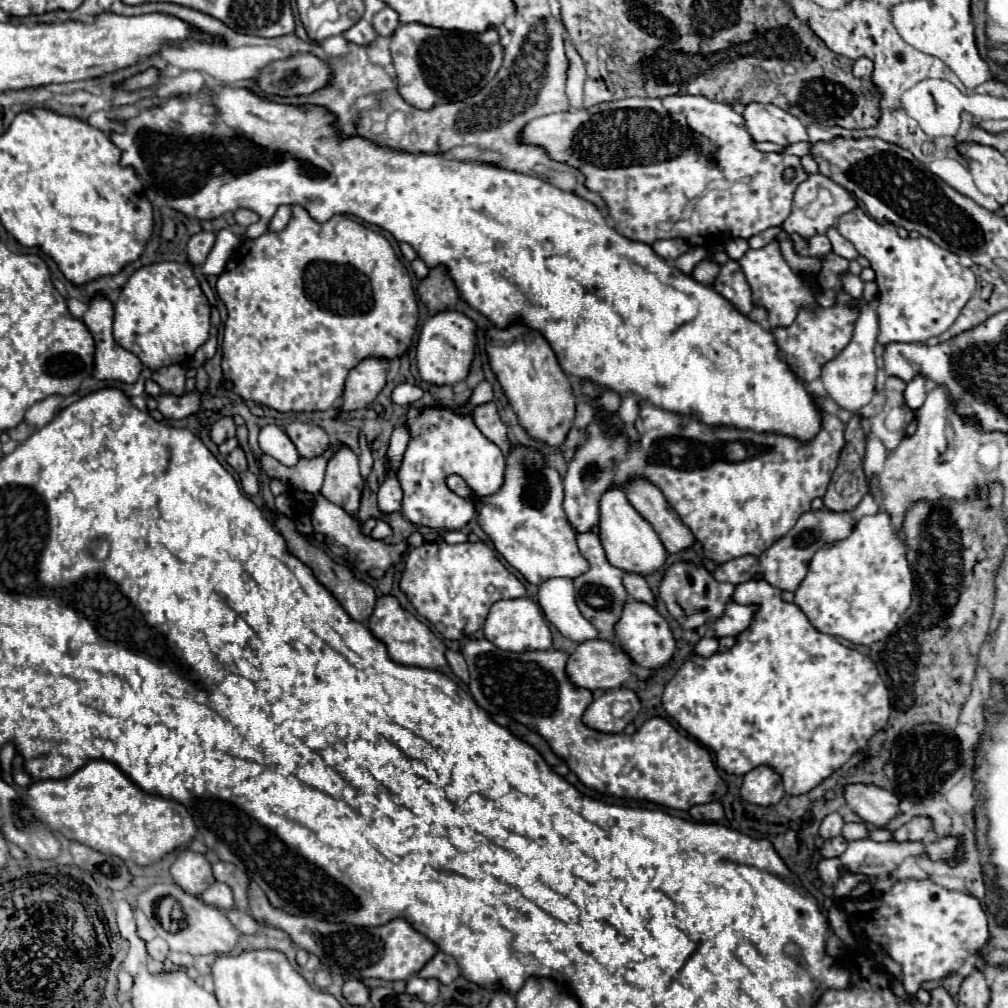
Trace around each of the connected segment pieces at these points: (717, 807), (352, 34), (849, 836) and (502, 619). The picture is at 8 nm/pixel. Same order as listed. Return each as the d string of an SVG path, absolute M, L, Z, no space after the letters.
M713 801L713 803L703 803L703 805L697 805L697 807L691 807L687 811L695 821L703 821L703 823L713 823L713 821L721 821L723 819L723 807L721 803Z
M359 19L349 31L345 31L343 37L351 43L357 43L357 45L369 45L377 37L377 33L367 19Z
M847 823L843 827L843 837L847 841L855 841L855 839L865 839L867 837L867 829L861 823Z
M527 597L521 599L503 599L491 605L487 621L483 625L483 635L495 647L503 651L545 651L551 649L551 631L547 619L543 617L537 603Z

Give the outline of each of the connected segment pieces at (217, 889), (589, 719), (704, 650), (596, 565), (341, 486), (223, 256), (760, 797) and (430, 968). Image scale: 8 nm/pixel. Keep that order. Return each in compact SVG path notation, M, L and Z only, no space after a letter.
M217 881L211 883L211 885L201 893L201 899L203 899L205 903L215 905L215 907L225 909L225 911L233 909L233 893L231 893L229 885L225 885L225 883L217 883Z
M611 689L595 699L583 713L583 723L601 733L621 733L635 719L641 703L631 689Z
M715 637L703 638L694 647L694 653L701 657L709 657L717 653L717 639Z
M579 533L577 543L579 543L579 549L581 549L581 555L589 561L591 567L589 567L587 573L583 573L575 579L575 603L581 611L581 615L597 627L599 639L613 641L615 639L615 623L617 623L617 619L621 619L623 605L629 599L629 595L623 587L623 571L609 565L607 557L605 557L605 551L603 551L603 545L601 545L597 535Z
M341 445L327 463L321 495L345 509L351 517L357 517L361 491L363 479L359 475L357 455L351 451L351 447Z
M221 229L217 233L217 241L207 256L207 261L201 267L201 273L203 275L221 275L221 271L225 271L225 263L229 261L231 253L237 245L239 245L239 239L235 239L235 235L231 231Z
M755 767L743 777L741 799L753 805L775 805L783 799L783 785L779 775L771 767Z
M437 951L437 955L433 955L433 959L429 959L429 963L425 963L425 967L417 973L417 977L421 977L421 979L435 977L443 985L455 981L457 975L459 975L459 967L457 967L455 959L443 951Z

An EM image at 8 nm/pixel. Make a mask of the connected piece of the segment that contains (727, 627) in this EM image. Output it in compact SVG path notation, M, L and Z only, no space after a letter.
M729 603L729 607L725 607L725 615L721 615L721 619L713 621L713 633L715 637L725 637L725 635L739 635L741 631L745 631L753 619L755 607L747 607L747 605L737 605L737 603Z

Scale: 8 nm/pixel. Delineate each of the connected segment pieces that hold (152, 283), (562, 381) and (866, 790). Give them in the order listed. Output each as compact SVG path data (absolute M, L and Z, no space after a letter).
M163 261L163 263L153 263L147 267L141 267L135 271L125 287L121 289L119 301L115 305L115 317L113 317L113 337L115 341L131 351L133 355L139 357L139 361L149 367L151 371L165 367L165 365L175 365L175 363L185 363L197 347L201 347L209 339L209 315L211 315L211 305L207 297L203 295L199 281L195 279L193 271L189 265L175 263L175 261Z
M521 323L507 329L493 327L487 331L487 355L491 369L517 413L519 425L529 437L561 449L575 419L575 395L567 373L559 367L557 357L543 335Z
M849 785L845 799L863 821L875 827L883 827L899 815L897 795L875 785Z

